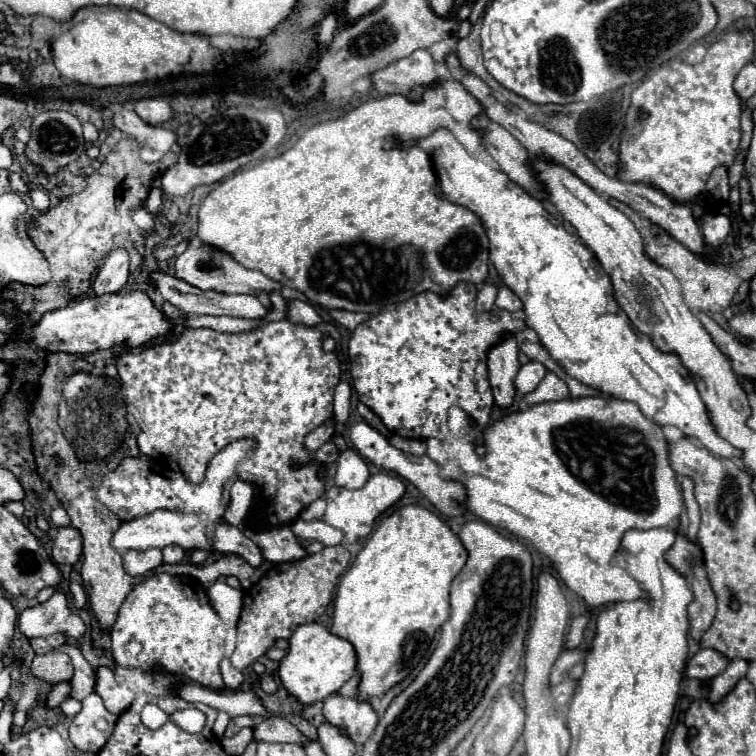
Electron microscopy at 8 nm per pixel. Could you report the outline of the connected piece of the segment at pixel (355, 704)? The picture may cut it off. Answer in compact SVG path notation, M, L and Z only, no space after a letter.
M332 693L324 699L324 717L332 725L344 725L356 745L364 745L378 725L378 713L368 701Z

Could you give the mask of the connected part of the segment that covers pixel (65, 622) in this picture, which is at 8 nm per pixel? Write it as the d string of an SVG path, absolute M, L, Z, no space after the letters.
M54 593L46 603L24 609L18 617L20 631L30 637L48 637L52 633L66 633L70 637L82 637L84 621L68 609L66 597Z

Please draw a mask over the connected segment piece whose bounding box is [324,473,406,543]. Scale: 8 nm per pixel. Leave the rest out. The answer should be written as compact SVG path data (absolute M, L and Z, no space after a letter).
M378 473L372 475L368 479L368 483L362 489L350 491L350 489L342 489L342 487L330 487L326 493L326 513L324 513L324 521L336 529L340 529L344 533L342 543L354 543L358 539L364 539L372 533L374 521L378 515L382 515L388 507L392 507L402 495L404 495L406 487L398 477L392 477L388 473Z

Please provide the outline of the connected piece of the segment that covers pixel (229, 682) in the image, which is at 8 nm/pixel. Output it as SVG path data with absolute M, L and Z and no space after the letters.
M224 659L220 663L220 673L222 673L222 679L224 679L224 687L222 687L224 691L236 691L244 681L244 673L234 669L228 659Z

